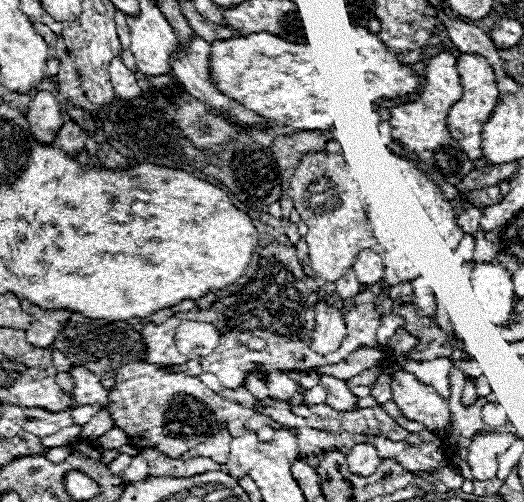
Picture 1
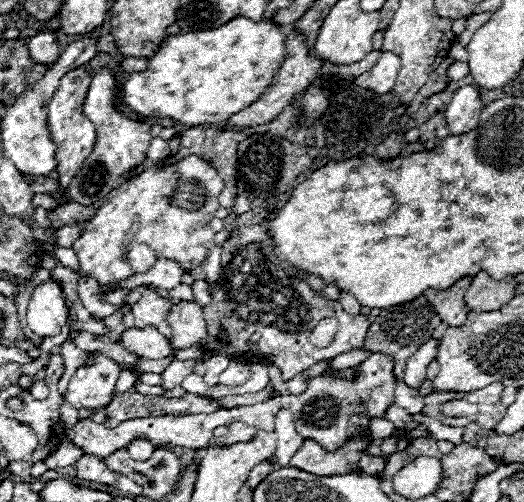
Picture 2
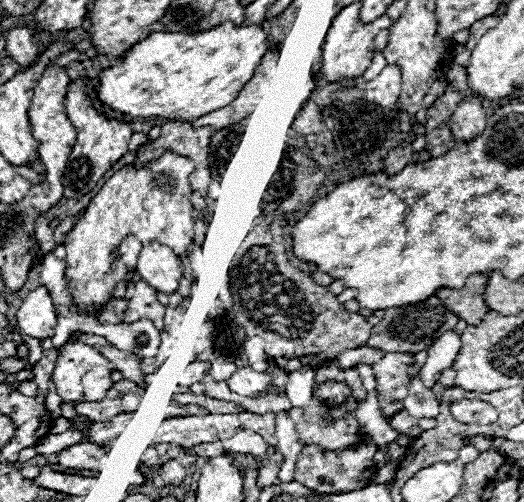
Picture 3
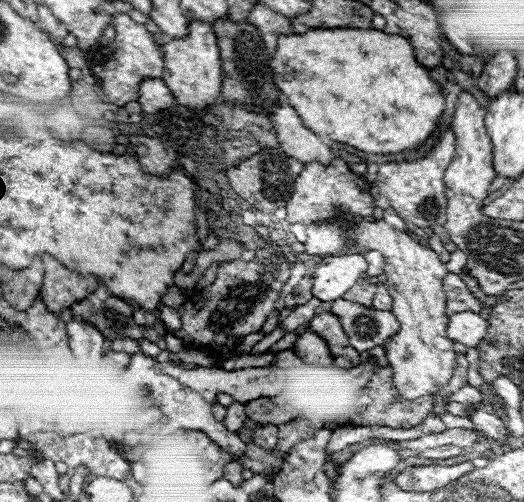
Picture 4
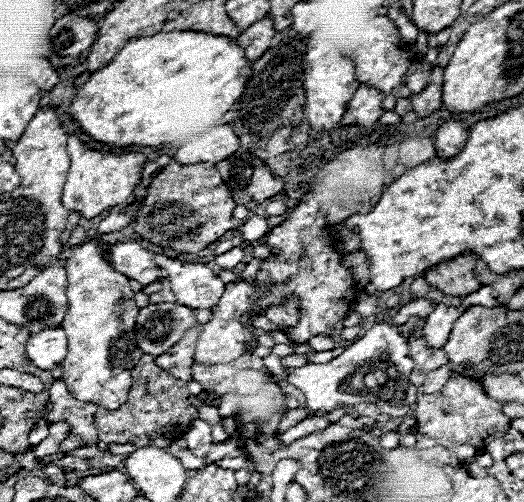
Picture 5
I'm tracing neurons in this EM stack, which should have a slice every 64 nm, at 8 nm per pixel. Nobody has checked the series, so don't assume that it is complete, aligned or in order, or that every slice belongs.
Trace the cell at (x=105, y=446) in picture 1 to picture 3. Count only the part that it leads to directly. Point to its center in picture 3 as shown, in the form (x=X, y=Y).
(x=367, y=415)

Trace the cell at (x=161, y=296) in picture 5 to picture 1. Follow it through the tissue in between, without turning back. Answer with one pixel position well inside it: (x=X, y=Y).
(x=280, y=304)

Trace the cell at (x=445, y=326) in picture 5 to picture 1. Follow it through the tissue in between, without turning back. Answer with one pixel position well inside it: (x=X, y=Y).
(x=89, y=393)

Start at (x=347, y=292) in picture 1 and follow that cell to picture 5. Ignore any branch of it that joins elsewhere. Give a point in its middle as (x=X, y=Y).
(x=194, y=286)

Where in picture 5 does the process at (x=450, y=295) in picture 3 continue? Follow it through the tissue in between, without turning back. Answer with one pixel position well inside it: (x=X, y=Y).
(x=454, y=277)

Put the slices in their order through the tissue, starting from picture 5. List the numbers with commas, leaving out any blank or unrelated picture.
5, 4, 3, 2, 1

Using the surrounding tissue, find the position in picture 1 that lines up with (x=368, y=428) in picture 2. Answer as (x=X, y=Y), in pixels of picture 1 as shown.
(x=136, y=433)

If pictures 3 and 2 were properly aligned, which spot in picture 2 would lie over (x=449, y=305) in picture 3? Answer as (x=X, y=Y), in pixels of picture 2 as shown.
(x=435, y=303)

